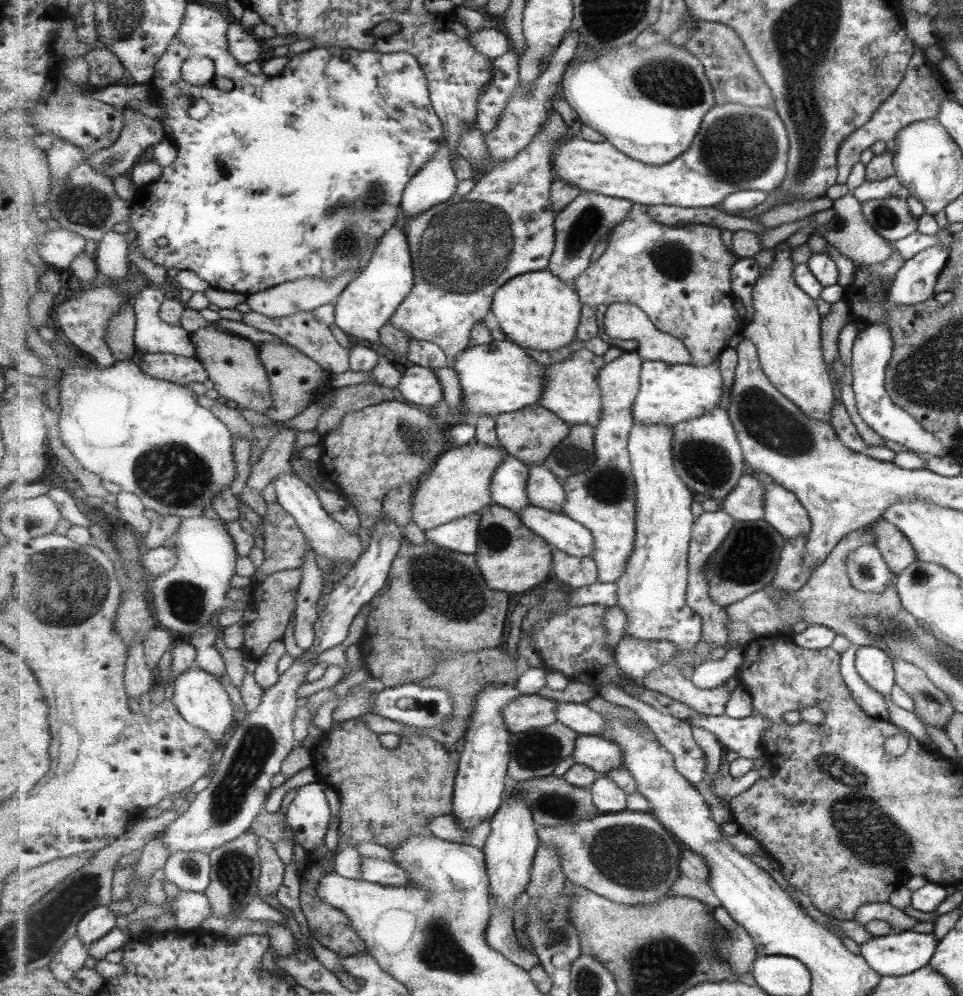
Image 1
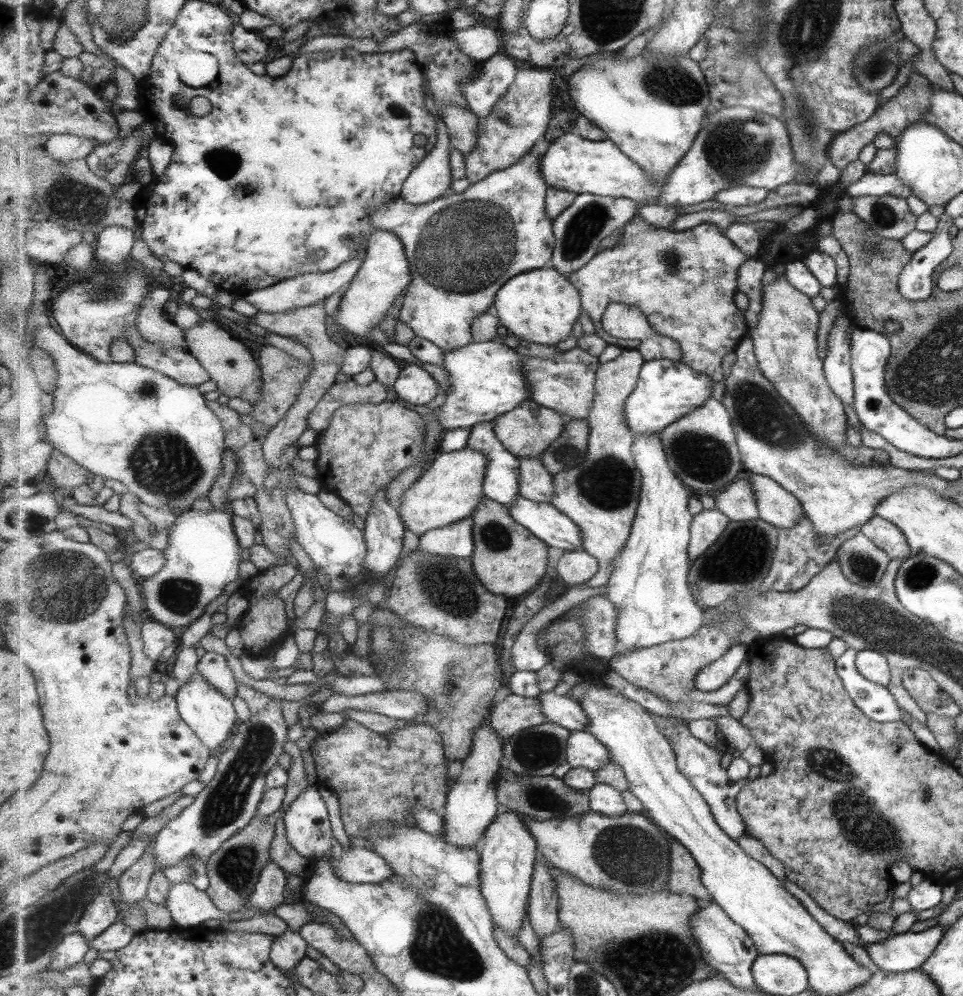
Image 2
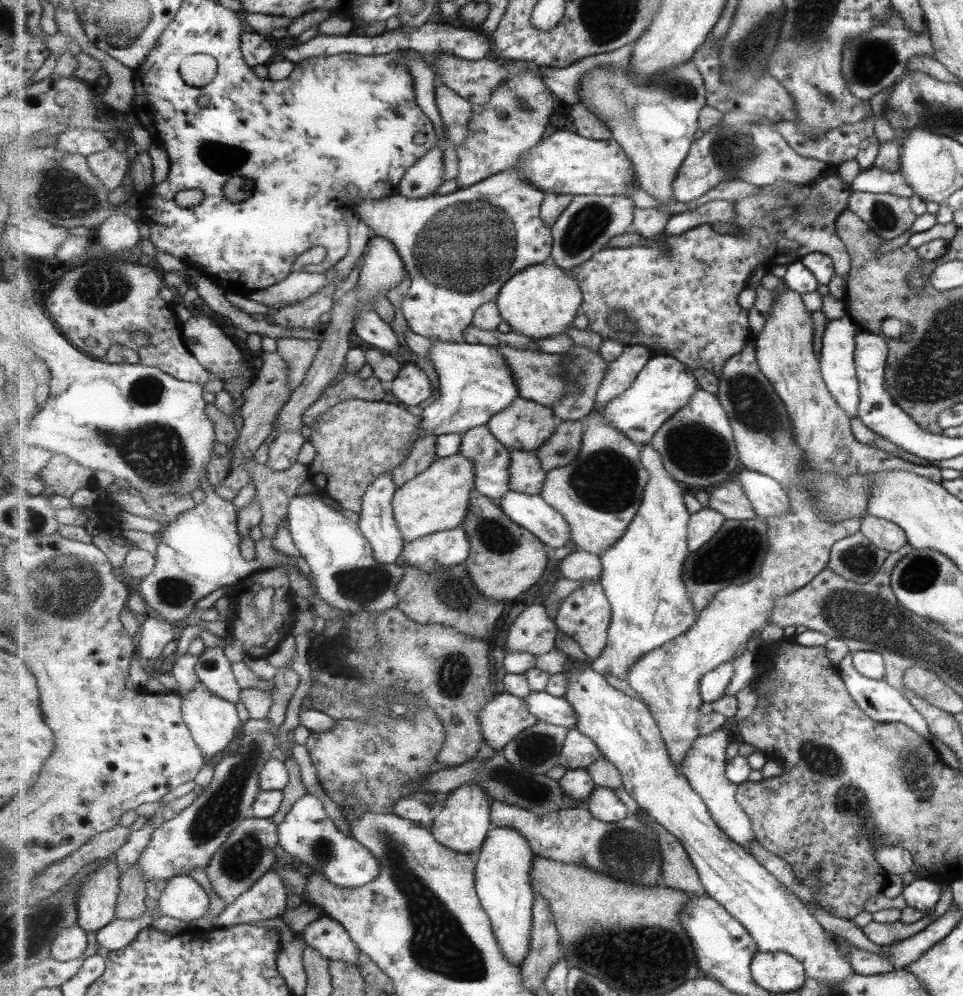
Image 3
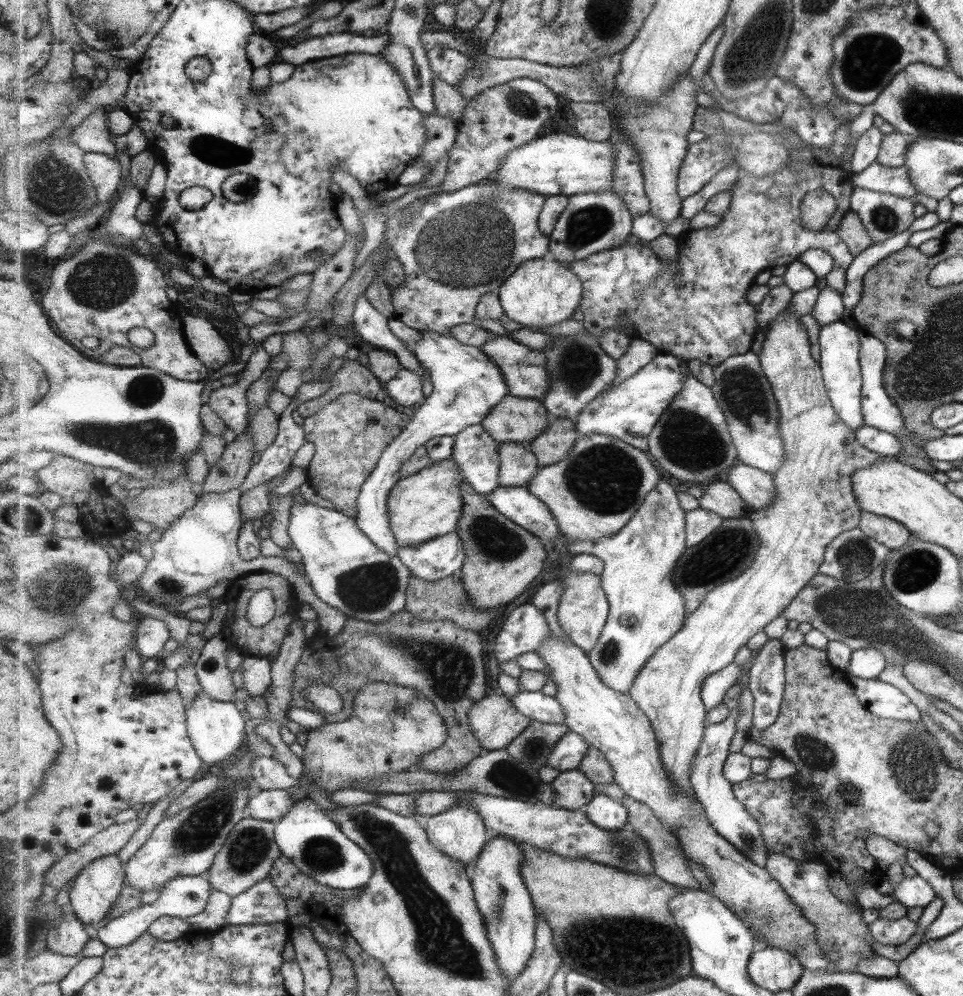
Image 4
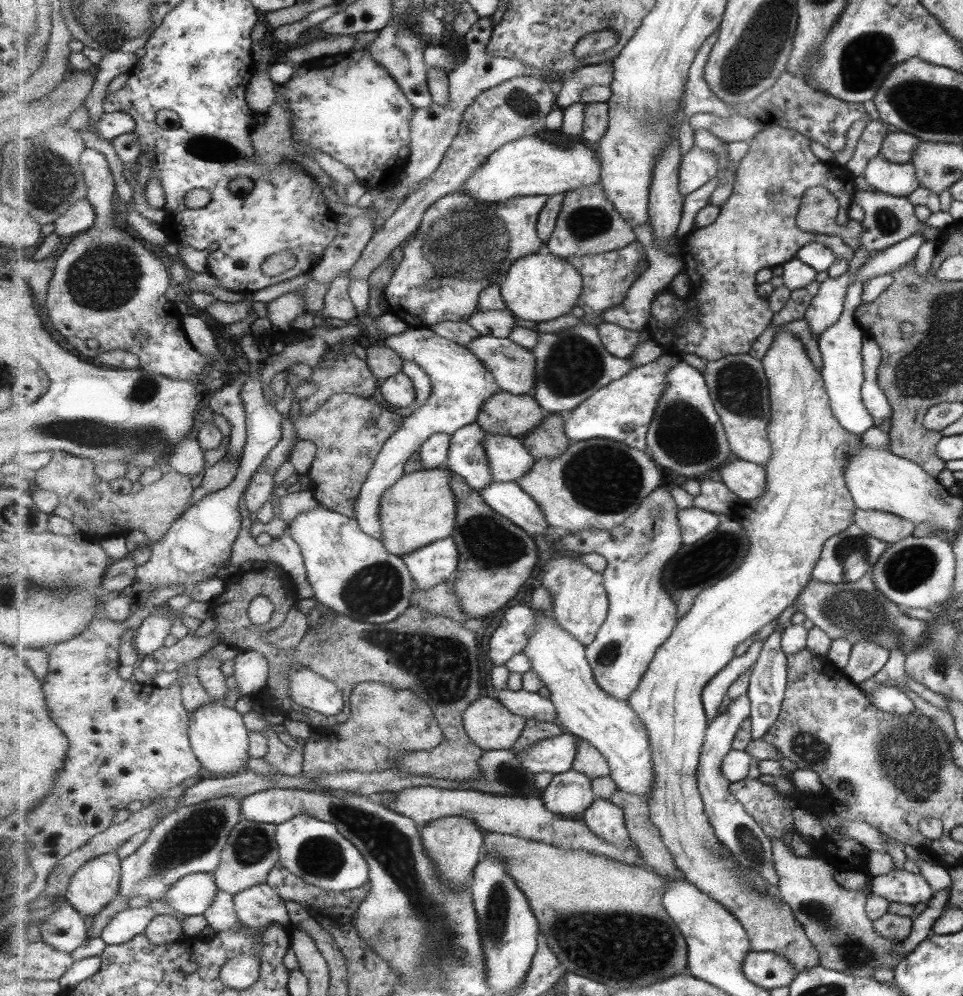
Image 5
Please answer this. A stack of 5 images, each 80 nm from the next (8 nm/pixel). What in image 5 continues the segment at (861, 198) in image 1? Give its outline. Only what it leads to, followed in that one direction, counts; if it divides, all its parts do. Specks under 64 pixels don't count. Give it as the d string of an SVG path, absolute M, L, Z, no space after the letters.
M878 154L865 165L857 182L861 180L873 191L896 197L905 197L919 186L914 165L895 164Z

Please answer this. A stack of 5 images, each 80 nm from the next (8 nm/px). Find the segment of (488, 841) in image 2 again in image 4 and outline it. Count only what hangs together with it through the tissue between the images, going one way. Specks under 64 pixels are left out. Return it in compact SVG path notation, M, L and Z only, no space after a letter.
M493 834L483 852L477 857L472 882L478 907L486 918L486 927L499 964L504 973L514 978L525 970L536 947L536 926L538 912L533 896L525 884L522 868L526 854L507 835Z

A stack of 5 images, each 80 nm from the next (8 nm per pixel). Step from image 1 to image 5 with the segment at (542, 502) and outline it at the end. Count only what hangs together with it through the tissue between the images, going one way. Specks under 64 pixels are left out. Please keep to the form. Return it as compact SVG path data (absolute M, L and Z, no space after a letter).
M486 432L486 451L494 482L518 482L532 471L536 458L522 439Z

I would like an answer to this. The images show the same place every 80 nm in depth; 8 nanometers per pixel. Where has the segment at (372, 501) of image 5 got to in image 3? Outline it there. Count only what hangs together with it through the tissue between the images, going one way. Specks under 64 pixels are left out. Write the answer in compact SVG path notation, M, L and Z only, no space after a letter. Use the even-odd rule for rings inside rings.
M439 341L433 343L427 358L438 374L441 393L439 399L422 410L421 425L412 440L414 444L423 435L454 437L457 433L464 435L473 428L487 425L520 397L511 365L495 346ZM393 470L382 474L369 488L362 504L363 512L360 514L359 524L364 535L370 540L375 557L381 564L395 564L397 558L404 551L404 539L398 520L395 518L394 496L398 485L395 484Z

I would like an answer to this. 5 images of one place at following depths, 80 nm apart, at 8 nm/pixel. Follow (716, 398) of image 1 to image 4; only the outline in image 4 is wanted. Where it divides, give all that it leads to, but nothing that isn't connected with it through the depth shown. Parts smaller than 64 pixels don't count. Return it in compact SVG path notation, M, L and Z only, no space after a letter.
M662 353L655 357L643 370L616 384L611 390L606 389L583 409L576 423L581 435L603 433L627 441L635 448L648 452L650 434L676 396L686 387L688 379L687 363L671 354Z

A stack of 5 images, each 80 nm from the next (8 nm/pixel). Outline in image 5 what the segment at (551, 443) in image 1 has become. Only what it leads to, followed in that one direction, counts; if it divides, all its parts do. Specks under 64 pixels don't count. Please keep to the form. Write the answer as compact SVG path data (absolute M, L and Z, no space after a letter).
M500 390L483 405L477 423L486 432L524 440L548 414L533 394L517 396Z

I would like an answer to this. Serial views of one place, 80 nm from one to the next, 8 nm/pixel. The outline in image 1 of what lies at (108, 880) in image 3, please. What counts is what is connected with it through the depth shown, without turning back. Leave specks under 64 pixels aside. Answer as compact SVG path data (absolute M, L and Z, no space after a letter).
M100 905L90 910L78 926L78 937L83 944L90 946L101 940L117 926L117 915L113 914L106 905Z

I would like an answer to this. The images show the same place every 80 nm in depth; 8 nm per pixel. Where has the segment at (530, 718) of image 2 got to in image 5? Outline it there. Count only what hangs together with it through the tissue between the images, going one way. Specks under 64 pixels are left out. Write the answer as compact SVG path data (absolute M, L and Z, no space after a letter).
M481 697L464 714L469 736L486 751L512 750L527 726L524 716L511 712L495 697Z

